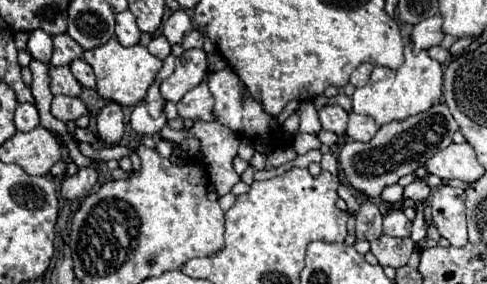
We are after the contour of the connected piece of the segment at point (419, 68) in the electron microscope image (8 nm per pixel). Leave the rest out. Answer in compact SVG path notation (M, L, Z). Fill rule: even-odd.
M405 42L403 66L397 70L391 70L385 66L373 66L369 82L357 88L353 94L353 112L371 116L379 126L389 124L393 120L405 120L407 116L429 110L441 98L441 84L443 84L441 64L433 60L427 54L427 50L421 50L419 54L415 54L411 42Z

